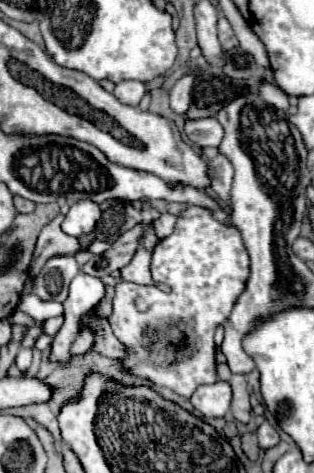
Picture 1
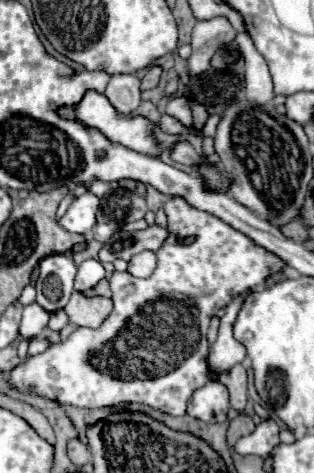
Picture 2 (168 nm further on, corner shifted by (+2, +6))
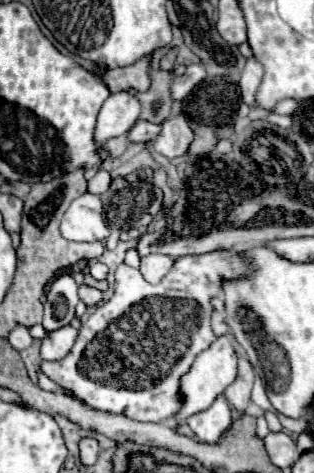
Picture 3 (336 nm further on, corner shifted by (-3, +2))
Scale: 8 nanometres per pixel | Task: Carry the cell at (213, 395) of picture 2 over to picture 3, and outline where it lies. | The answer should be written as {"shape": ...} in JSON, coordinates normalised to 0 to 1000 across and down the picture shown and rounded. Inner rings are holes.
{"shape":[[[697,837],[659,867],[596,884],[596,896],[621,913],[634,934],[685,939],[704,918],[736,901],[736,863],[717,837]]]}

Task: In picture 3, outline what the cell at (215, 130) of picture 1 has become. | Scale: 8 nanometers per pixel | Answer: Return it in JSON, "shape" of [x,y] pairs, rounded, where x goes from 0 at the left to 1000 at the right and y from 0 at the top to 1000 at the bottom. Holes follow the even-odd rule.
{"shape":[[[436,254],[430,266],[411,275],[411,300],[481,300],[506,283],[506,275],[506,262]]]}

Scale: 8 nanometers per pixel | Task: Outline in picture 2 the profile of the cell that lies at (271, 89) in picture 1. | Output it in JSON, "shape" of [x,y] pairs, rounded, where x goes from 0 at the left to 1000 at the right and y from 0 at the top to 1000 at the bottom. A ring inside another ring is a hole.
{"shape":[[[783,63],[752,76],[752,89],[783,127],[783,203],[828,220],[866,216],[879,199],[873,199],[873,178],[841,118],[828,118]]]}

